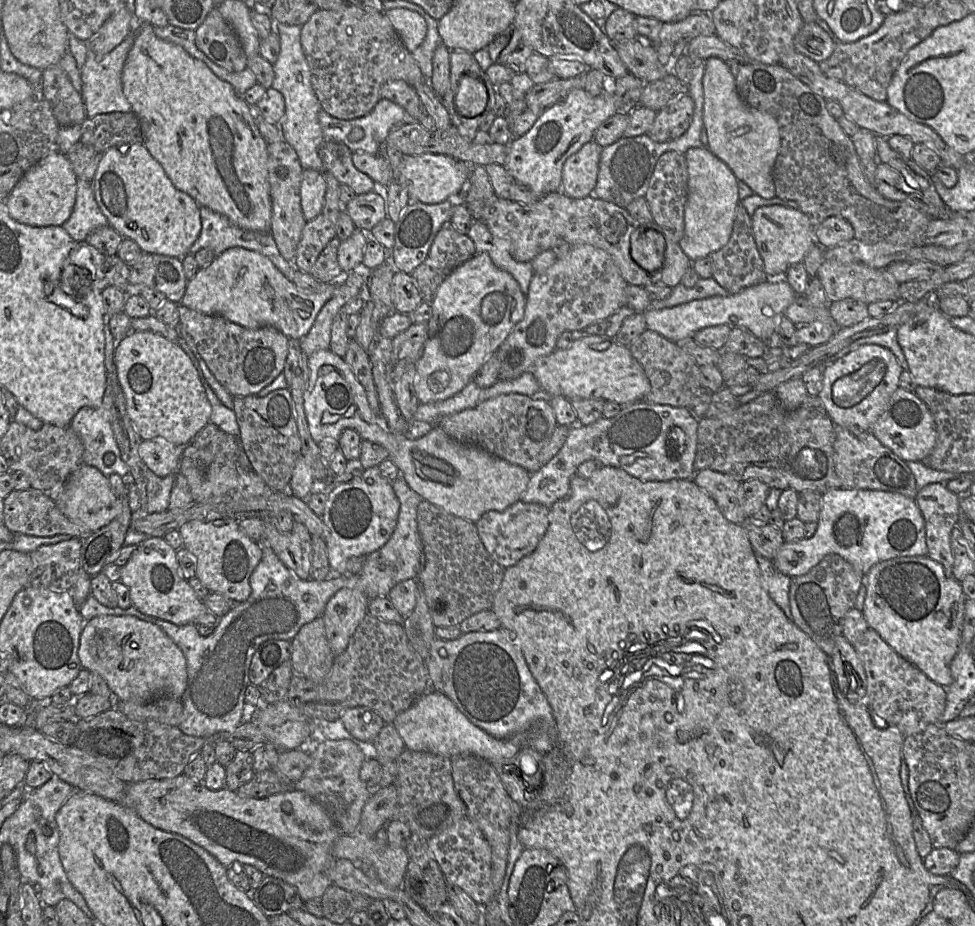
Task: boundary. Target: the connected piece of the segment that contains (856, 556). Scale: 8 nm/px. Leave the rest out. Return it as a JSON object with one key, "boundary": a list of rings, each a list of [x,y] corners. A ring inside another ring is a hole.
{"boundary":[[[832,489],[822,494],[822,507],[818,527],[811,538],[803,538],[781,545],[772,559],[775,568],[787,576],[804,575],[816,566],[826,555],[837,554],[851,563],[865,575],[868,570],[881,561],[904,557],[927,555],[925,523],[915,499],[899,493],[868,489]]]}

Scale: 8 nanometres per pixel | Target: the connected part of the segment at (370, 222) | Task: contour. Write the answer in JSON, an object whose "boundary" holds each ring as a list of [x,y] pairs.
{"boundary":[[[375,191],[356,195],[343,210],[351,217],[355,228],[366,233],[387,218],[386,200]]]}

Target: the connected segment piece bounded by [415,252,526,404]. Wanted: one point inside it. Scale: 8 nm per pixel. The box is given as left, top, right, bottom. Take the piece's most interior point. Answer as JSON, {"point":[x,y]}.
{"point":[477,305]}

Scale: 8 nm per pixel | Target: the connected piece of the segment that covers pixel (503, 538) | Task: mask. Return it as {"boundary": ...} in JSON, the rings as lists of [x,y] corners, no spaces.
{"boundary":[[[519,500],[504,511],[485,512],[475,524],[480,540],[491,558],[506,569],[536,549],[549,525],[549,508]]]}

